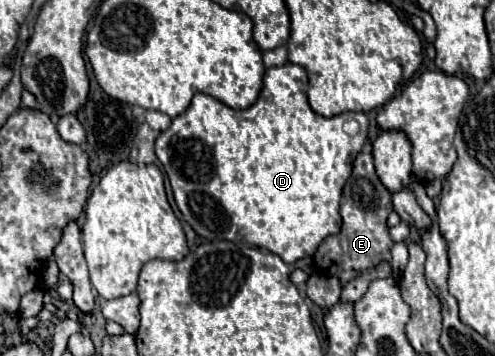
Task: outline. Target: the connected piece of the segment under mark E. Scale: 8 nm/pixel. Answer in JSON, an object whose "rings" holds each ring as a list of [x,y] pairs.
{"rings":[[[367,143],[365,149],[357,155],[357,159],[353,163],[353,173],[343,187],[341,207],[339,207],[339,213],[343,219],[341,231],[337,235],[327,237],[319,245],[319,249],[313,257],[317,271],[323,275],[335,275],[345,285],[359,271],[375,267],[383,259],[391,259],[389,251],[393,247],[393,241],[391,241],[389,229],[387,229],[387,217],[391,211],[393,211],[391,193],[381,185],[381,181],[377,181],[371,147]]]}

